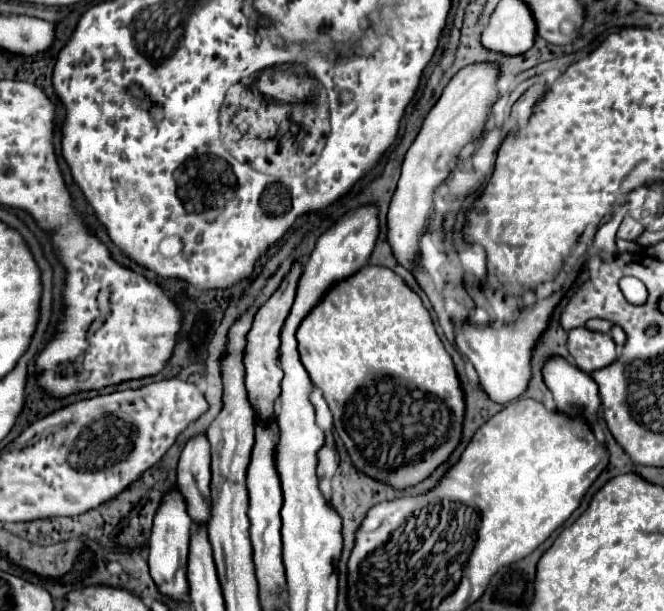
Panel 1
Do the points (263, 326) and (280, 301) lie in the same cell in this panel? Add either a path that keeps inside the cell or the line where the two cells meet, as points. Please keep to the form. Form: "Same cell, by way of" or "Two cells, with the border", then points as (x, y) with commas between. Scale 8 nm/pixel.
Same cell, by way of (274, 314)

